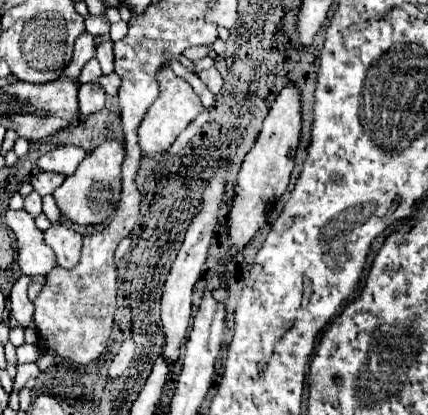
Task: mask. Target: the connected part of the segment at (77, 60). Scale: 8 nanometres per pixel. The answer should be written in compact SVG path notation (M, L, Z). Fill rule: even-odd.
M83 32L77 40L75 40L75 52L73 52L73 58L69 62L69 66L65 68L63 76L69 76L69 78L79 78L79 72L81 68L95 56L95 38L89 36L87 32Z

